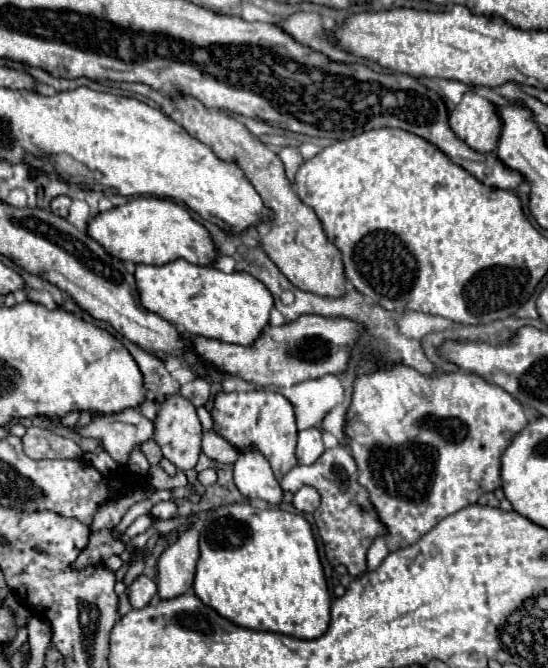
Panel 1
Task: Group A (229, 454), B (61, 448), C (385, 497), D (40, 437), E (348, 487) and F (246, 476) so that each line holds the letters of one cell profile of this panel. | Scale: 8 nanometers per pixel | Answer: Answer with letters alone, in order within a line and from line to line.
A
B D
C
E
F

